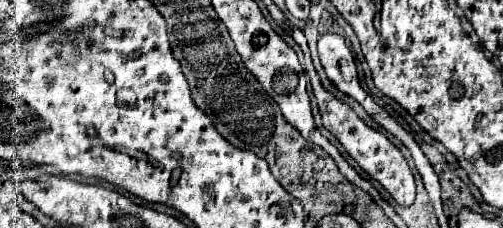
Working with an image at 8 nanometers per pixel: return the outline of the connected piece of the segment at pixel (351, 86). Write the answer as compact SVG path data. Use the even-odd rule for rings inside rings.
M323 34L319 38L319 60L325 68L327 78L335 84L337 90L357 100L371 116L377 114L379 106L373 98L361 88L357 78L357 68L353 62L353 54L347 48L343 36L339 34Z

